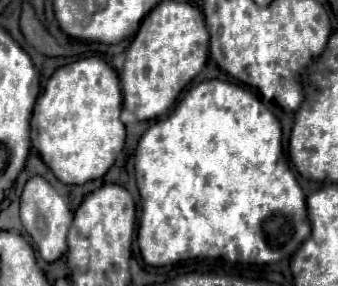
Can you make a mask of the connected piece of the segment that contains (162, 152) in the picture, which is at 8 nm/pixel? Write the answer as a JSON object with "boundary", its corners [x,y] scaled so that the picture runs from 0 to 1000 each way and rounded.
{"boundary":[[[615,280],[556,315],[515,392],[450,434],[402,517],[402,636],[420,685],[408,860],[444,930],[562,902],[657,902],[716,923],[799,923],[852,902],[917,825],[905,685],[834,531],[828,420],[769,343],[698,294]]]}

